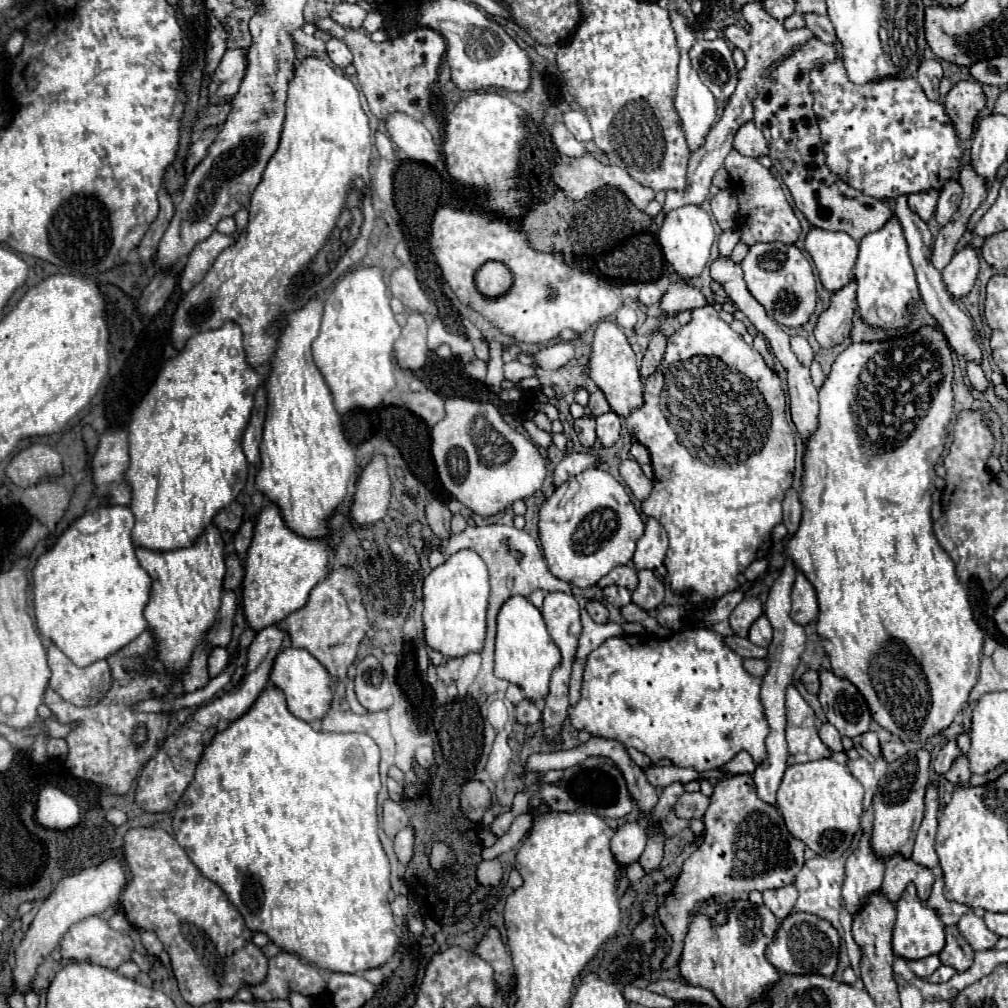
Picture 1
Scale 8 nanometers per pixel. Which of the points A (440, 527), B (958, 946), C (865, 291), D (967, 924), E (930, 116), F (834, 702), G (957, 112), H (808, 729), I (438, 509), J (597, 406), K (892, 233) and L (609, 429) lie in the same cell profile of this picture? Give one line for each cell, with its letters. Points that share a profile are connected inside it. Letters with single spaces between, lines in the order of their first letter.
A I
B
C K
D
E
F
G
H
J
L

